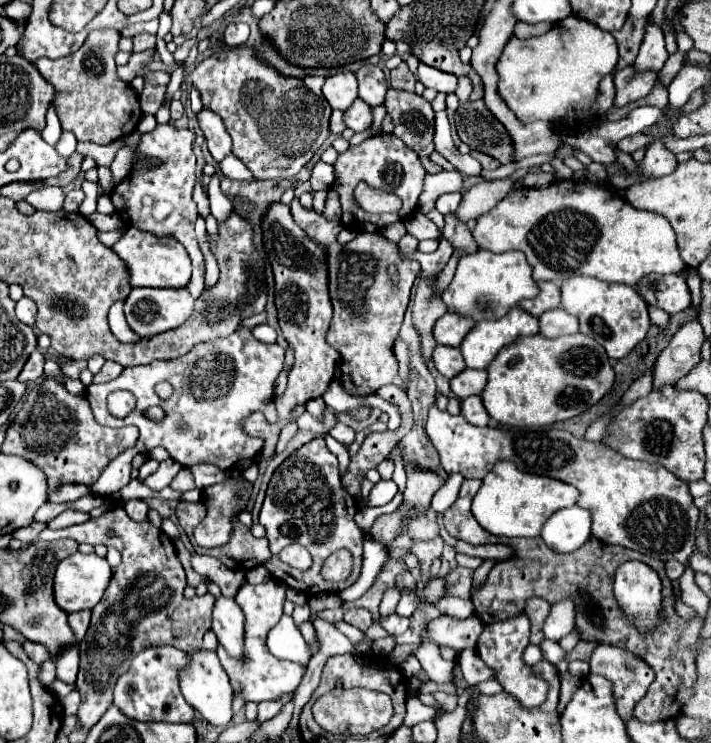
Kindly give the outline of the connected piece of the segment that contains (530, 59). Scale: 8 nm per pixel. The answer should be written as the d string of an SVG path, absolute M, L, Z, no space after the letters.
M570 15L540 37L530 37L530 39L512 37L506 43L502 55L496 63L496 71L500 75L498 93L522 123L540 121L540 119L542 121L556 119L566 125L580 127L590 121L588 111L590 111L592 101L596 99L598 83L602 81L604 75L614 71L616 63L618 63L618 45L616 45L616 39L612 37L612 33L602 31L600 27L596 27L592 23Z

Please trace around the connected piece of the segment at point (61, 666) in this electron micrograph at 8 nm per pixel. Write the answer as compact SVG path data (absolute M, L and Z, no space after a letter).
M78 643L64 647L64 651L56 655L56 677L58 679L66 683L74 683L76 673L78 673Z

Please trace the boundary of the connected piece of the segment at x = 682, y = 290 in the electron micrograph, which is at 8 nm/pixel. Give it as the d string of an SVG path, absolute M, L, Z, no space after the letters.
M646 275L636 291L648 305L656 305L668 315L688 309L692 301L684 275Z

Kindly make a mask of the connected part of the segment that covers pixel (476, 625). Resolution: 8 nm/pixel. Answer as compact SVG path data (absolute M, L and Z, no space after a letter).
M440 615L428 623L430 641L436 645L446 645L456 651L462 651L466 647L476 647L476 641L484 629L484 623L480 617L472 615L464 621L452 619L448 615Z

